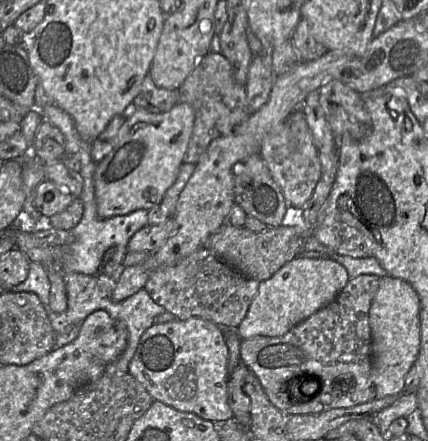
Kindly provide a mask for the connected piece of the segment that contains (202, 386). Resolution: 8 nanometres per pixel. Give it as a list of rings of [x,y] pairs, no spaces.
[[[194,317],[156,323],[148,328],[141,336],[129,364],[129,373],[146,388],[155,401],[163,402],[182,412],[195,413],[205,420],[219,422],[233,418],[227,398],[228,359],[229,350],[225,342],[224,330],[210,320]]]

